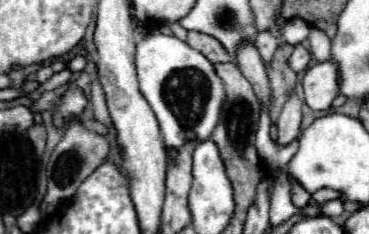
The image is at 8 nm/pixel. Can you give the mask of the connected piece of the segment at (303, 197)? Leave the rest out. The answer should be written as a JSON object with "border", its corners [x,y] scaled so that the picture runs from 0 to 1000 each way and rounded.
{"border":[[[786,756],[786,791],[791,791],[791,868],[808,885],[808,893],[824,893],[840,859],[840,825],[824,816],[824,799],[813,799],[813,782],[802,782],[791,756]]]}

